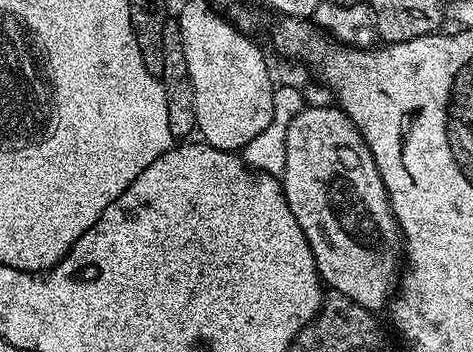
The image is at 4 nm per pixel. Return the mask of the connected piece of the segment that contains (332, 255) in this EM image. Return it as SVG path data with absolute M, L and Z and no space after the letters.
M305 106L290 121L282 190L314 253L323 286L376 313L393 298L402 267L402 236L362 133L339 106L331 106Z

